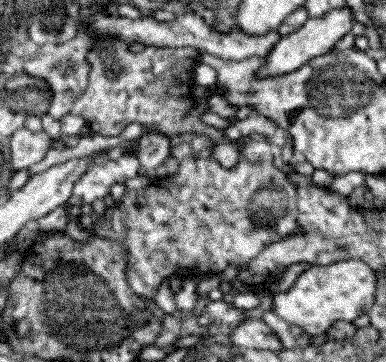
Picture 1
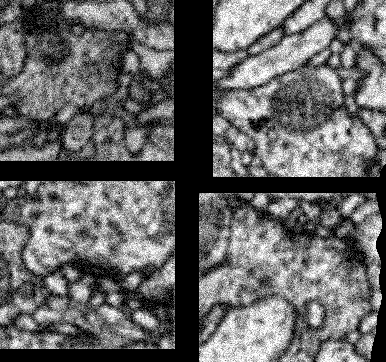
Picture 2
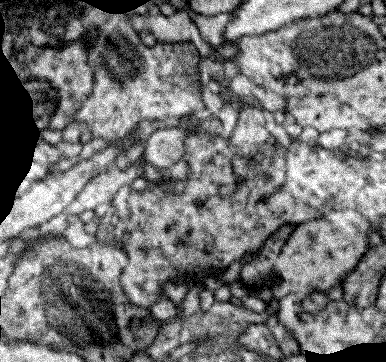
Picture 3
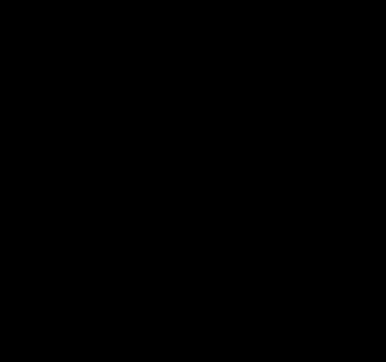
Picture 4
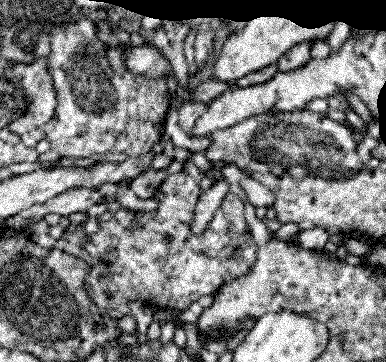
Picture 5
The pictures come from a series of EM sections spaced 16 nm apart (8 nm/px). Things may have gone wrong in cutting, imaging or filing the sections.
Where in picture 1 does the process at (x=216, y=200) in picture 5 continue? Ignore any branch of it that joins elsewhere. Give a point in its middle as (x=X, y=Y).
(x=225, y=153)

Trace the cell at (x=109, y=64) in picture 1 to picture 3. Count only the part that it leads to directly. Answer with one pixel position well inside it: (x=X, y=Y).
(x=132, y=86)

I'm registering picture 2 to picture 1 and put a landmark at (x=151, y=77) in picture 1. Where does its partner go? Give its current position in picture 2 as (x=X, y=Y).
(x=88, y=60)

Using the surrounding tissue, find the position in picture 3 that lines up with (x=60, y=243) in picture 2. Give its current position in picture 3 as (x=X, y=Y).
(x=158, y=261)

